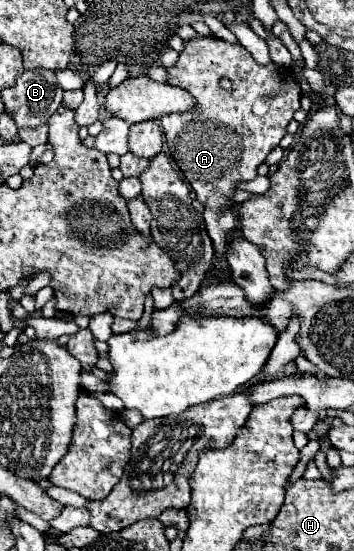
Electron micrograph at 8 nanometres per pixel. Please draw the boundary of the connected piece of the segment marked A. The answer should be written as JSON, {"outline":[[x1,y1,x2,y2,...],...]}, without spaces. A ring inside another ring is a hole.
{"outline":[[196,36,192,40,184,42,184,50,178,56,176,66,166,68,168,72,168,84,178,86,186,92,190,92,196,100,194,110,188,114,164,114,160,118,160,128,164,132,168,150,172,158,176,160,178,168,182,170,184,178,196,192,196,198,204,204,204,220,206,220,206,230,214,242,214,250,218,258,224,262,226,260,226,248,230,244,230,238,234,238,236,232,236,208,226,208,228,198,236,192,236,184,244,180,254,180,258,176,258,166,266,160,266,156,278,146,278,142,286,134,286,126,292,120,294,112,300,108,300,84,294,72,286,66,270,64,262,66,254,62,252,54,238,46,230,44,226,40,220,40,216,36],[220,78,228,78,232,82,232,90,224,90,220,86]]}

